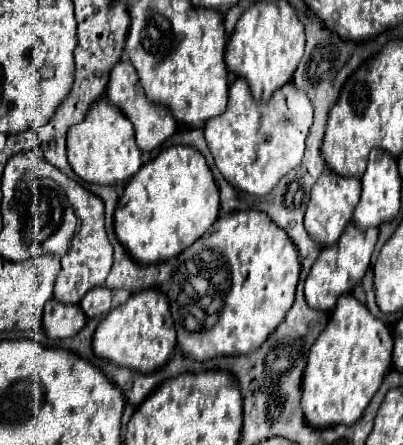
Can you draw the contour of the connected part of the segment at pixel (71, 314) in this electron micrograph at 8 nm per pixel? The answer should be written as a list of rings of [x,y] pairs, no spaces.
[[[50,299],[44,309],[44,331],[50,339],[74,337],[86,323],[84,311],[78,305],[66,305]]]

